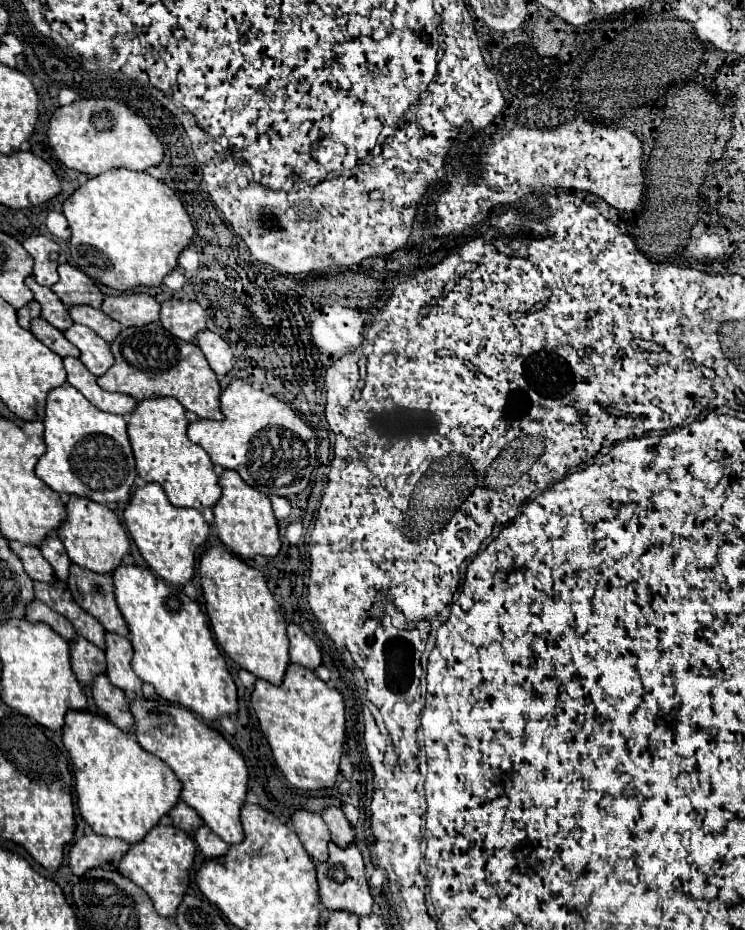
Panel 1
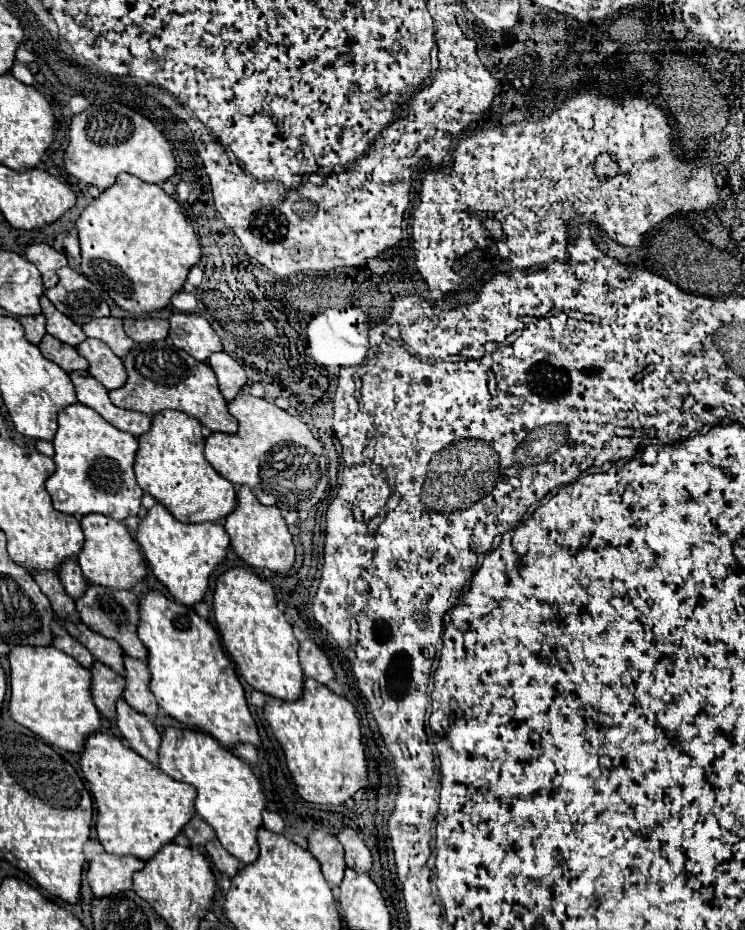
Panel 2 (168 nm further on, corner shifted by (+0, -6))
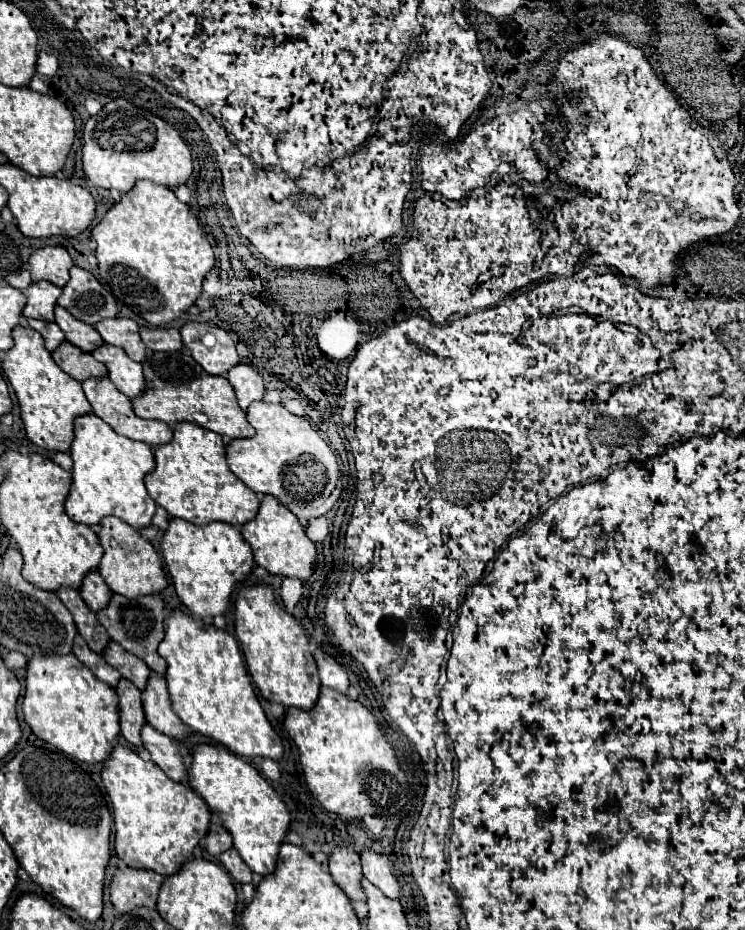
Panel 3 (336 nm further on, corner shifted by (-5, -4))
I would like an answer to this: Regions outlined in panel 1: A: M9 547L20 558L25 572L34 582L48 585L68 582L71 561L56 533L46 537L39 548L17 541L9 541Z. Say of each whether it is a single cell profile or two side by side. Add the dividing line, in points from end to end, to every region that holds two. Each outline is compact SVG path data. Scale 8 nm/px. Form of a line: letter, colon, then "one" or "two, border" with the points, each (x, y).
A: two, border (39, 547), (39, 551), (53, 569), (54, 576), (58, 580)

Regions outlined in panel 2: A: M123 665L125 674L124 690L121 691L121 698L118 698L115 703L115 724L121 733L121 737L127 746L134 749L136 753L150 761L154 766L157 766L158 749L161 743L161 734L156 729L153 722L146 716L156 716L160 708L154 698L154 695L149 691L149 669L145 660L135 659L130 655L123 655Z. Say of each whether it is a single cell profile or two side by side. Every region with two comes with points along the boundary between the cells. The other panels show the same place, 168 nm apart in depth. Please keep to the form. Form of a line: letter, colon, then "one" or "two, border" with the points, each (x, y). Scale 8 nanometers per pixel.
A: two, border (121, 698), (133, 708), (146, 714)

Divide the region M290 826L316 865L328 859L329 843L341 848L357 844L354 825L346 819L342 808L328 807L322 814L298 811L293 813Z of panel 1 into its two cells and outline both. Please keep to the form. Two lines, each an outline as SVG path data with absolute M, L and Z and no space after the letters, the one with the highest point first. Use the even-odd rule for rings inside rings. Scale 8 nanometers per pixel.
M328 807L323 811L321 816L324 822L326 822L326 825L328 825L333 843L341 848L357 844L354 825L346 819L342 808Z
M298 811L293 813L290 826L315 864L325 863L329 857L329 843L332 842L332 839L328 825L322 819L321 814Z

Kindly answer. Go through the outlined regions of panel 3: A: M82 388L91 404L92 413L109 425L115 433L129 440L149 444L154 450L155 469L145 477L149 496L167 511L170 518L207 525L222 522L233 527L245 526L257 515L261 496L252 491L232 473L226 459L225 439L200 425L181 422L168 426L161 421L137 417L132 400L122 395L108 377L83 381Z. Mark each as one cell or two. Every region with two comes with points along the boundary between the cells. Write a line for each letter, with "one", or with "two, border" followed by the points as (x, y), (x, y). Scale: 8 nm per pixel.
A: two, border (173, 427), (171, 429), (172, 438), (167, 443), (153, 449)

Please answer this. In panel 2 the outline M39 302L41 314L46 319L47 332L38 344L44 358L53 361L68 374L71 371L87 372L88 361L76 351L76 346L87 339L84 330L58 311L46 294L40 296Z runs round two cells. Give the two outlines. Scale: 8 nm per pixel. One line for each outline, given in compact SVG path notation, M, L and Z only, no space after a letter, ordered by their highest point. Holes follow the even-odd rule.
M46 294L40 296L39 302L41 314L44 314L46 319L46 331L48 334L56 337L61 343L67 343L67 345L75 348L81 341L87 339L81 326L78 326L67 315L58 311L53 303L50 302L50 299L46 297Z
M48 332L40 340L38 348L45 359L53 361L68 374L71 371L87 372L89 366L88 361L77 353L76 348L67 345L67 343L61 343L61 341L48 334Z

